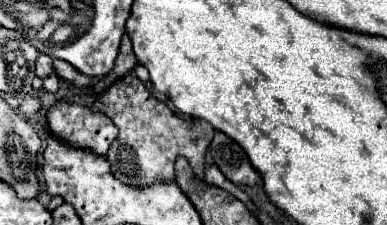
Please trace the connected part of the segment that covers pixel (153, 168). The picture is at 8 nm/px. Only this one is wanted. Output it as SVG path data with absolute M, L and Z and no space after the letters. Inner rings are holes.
M128 73L116 79L92 105L96 111L106 113L114 125L120 129L118 137L108 149L108 161L116 179L128 185L150 185L156 181L174 181L174 159L178 155L186 157L192 171L204 177L204 155L212 141L214 127L206 121L188 121L172 113L166 103L150 97L144 83Z

